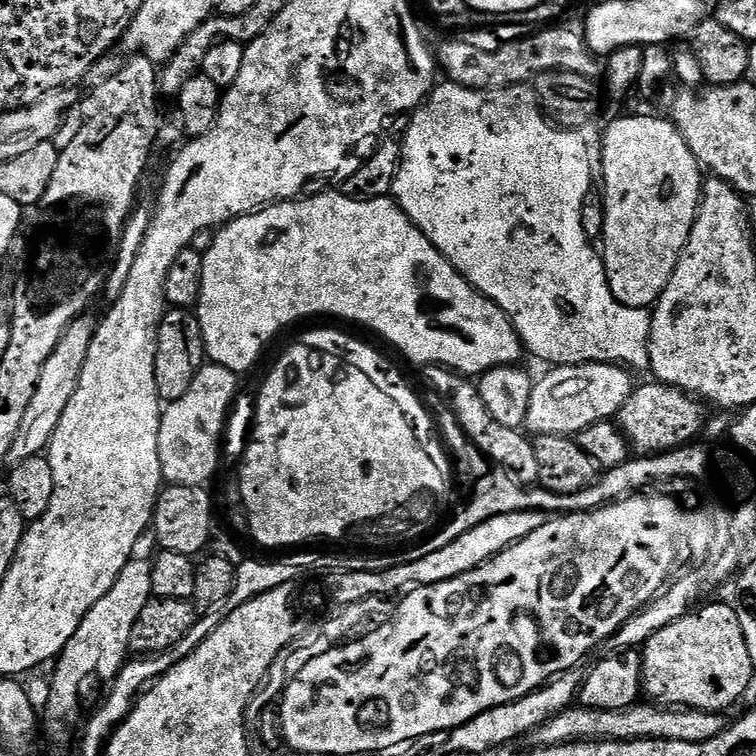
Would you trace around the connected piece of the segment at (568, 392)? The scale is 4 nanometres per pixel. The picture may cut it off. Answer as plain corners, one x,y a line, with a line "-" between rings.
566,364
548,372
535,381
531,390
525,429
534,436
576,436
598,421
613,419
619,415
634,387
633,375
621,365

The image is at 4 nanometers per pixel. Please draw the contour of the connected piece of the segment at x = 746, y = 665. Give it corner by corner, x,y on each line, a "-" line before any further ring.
708,604
701,612
689,611
670,626
654,633
642,648
642,688
660,706
683,706
703,712
727,713
727,708
752,684
754,661
746,646
740,613
728,604

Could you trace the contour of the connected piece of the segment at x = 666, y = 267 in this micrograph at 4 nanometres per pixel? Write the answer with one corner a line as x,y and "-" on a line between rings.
624,116
621,120
616,120
604,132
604,185
602,191
604,194
604,234
602,245
602,259
606,278
610,290
618,303
626,305
628,308
646,308
651,309
660,295
664,293
664,288
670,282
674,274
676,264
680,260
680,255
688,245
688,239
692,233
692,227
696,222
696,216
700,213
700,197
702,195
702,165
697,160
690,146
684,138
683,133
676,129
671,119
663,118
659,120
656,116

